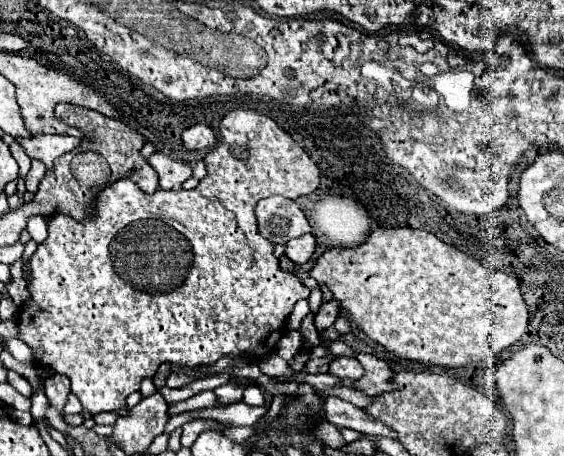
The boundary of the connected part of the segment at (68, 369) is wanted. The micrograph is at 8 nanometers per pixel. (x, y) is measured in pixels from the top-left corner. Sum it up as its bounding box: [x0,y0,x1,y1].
[18,109,320,415]

